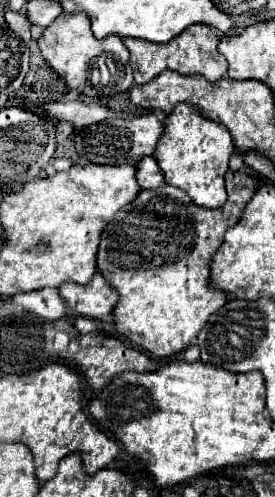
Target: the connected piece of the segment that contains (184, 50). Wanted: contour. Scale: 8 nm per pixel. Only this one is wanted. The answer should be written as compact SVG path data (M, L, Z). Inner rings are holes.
M194 24L166 44L154 44L154 42L146 42L140 38L124 38L122 42L130 50L130 66L134 70L136 84L146 84L164 70L174 70L180 74L200 74L206 80L216 82L216 80L224 78L226 70L228 70L224 56L216 50L218 36L216 36L214 28L210 28L206 24Z

